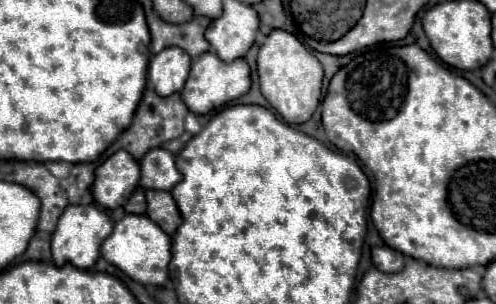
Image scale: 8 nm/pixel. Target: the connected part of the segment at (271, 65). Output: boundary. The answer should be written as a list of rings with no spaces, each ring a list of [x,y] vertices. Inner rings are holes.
[[[273,30],[267,36],[257,54],[257,74],[261,94],[283,116],[287,124],[303,124],[313,116],[321,100],[323,68],[319,60],[291,32]]]

